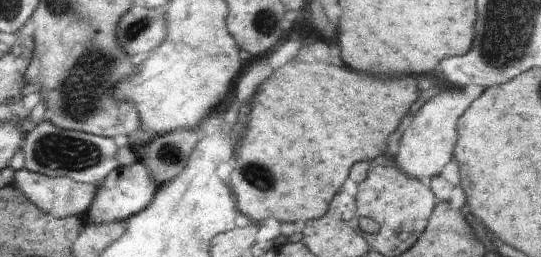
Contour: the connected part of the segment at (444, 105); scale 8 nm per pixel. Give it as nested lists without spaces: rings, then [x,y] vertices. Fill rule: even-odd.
[[[450,88],[447,92],[441,91],[429,99],[421,108],[417,116],[407,126],[403,134],[401,148],[397,152],[397,166],[408,177],[418,179],[433,176],[441,170],[441,166],[453,158],[453,148],[457,142],[457,120],[459,116],[471,106],[471,98],[461,88]]]

